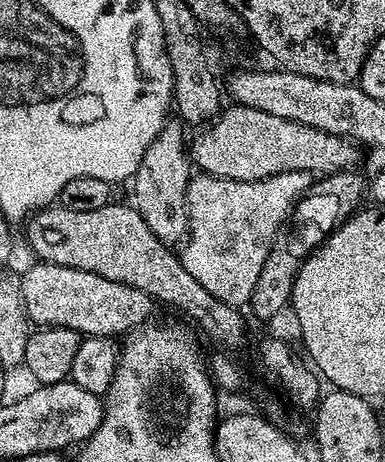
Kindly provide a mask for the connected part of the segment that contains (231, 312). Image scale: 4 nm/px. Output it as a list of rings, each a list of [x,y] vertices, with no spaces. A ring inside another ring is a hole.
[[[112,201],[101,209],[92,209],[86,213],[73,213],[73,209],[52,205],[36,211],[26,220],[25,226],[27,243],[31,246],[36,260],[53,265],[65,265],[69,269],[85,269],[85,273],[97,273],[97,277],[109,277],[109,281],[121,281],[121,285],[141,289],[141,293],[148,295],[156,304],[164,303],[165,306],[172,307],[173,310],[188,315],[193,322],[199,323],[200,329],[219,346],[219,349],[231,349],[227,347],[242,345],[243,338],[247,335],[247,323],[242,315],[244,312],[213,297],[213,293],[209,293],[209,289],[205,289],[205,285],[201,285],[201,281],[197,281],[197,277],[193,277],[193,273],[189,273],[189,269],[183,267],[182,258],[176,252],[174,255],[171,252],[174,250],[168,244],[162,243],[153,233],[153,229],[149,229],[149,225],[145,225],[141,213],[137,213],[137,209],[130,202]]]

